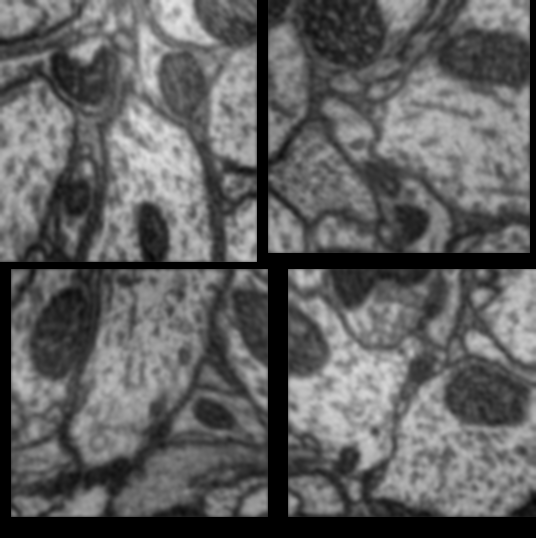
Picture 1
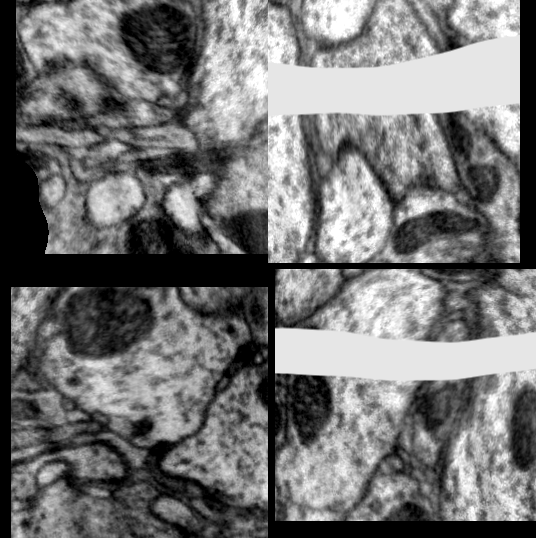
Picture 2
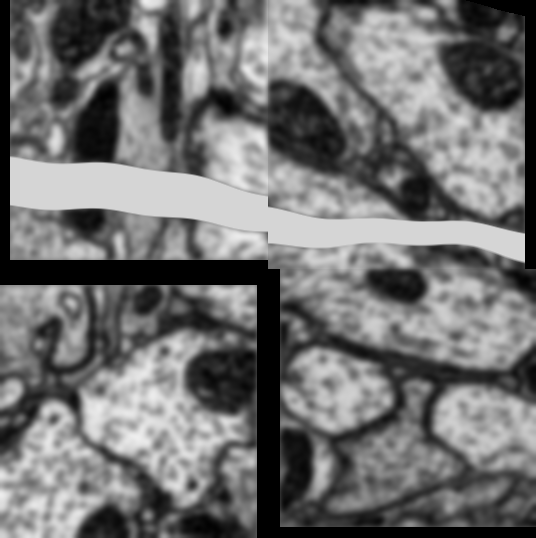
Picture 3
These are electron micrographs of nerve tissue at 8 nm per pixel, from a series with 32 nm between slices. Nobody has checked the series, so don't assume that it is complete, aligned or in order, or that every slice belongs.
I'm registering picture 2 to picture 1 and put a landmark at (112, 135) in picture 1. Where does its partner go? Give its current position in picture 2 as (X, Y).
(493, 295)

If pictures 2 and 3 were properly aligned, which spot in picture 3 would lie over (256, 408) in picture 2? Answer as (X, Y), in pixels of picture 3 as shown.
(90, 505)

